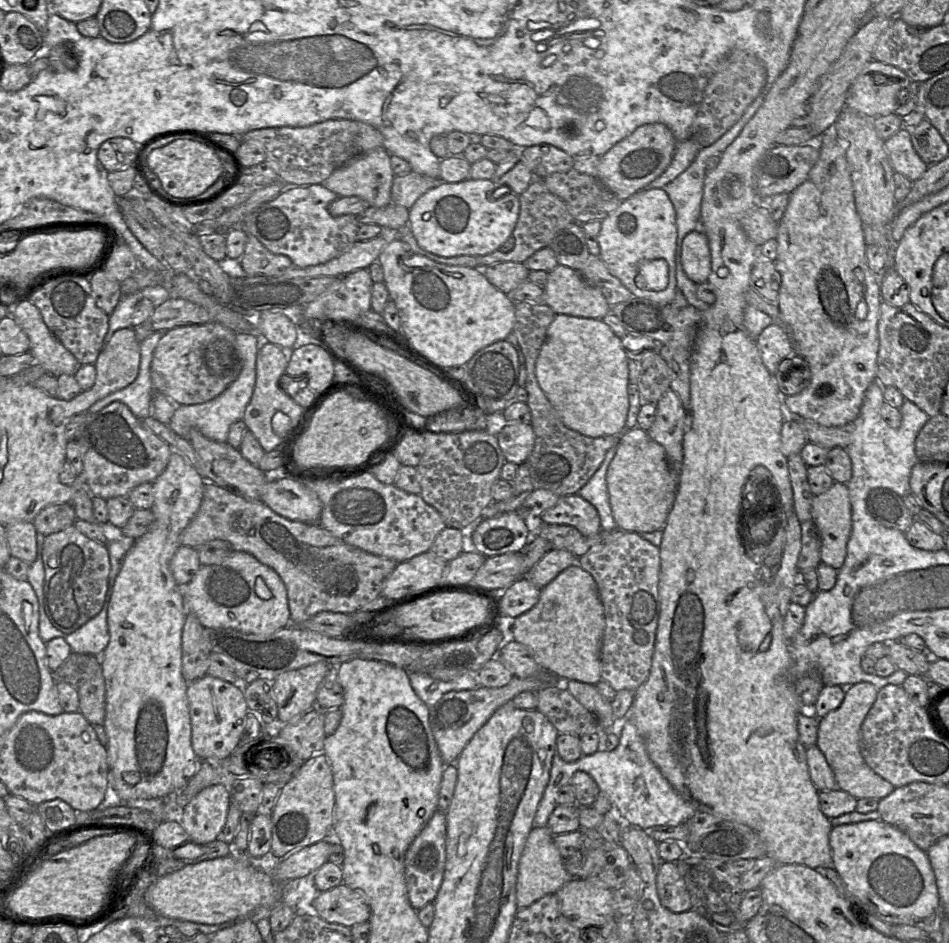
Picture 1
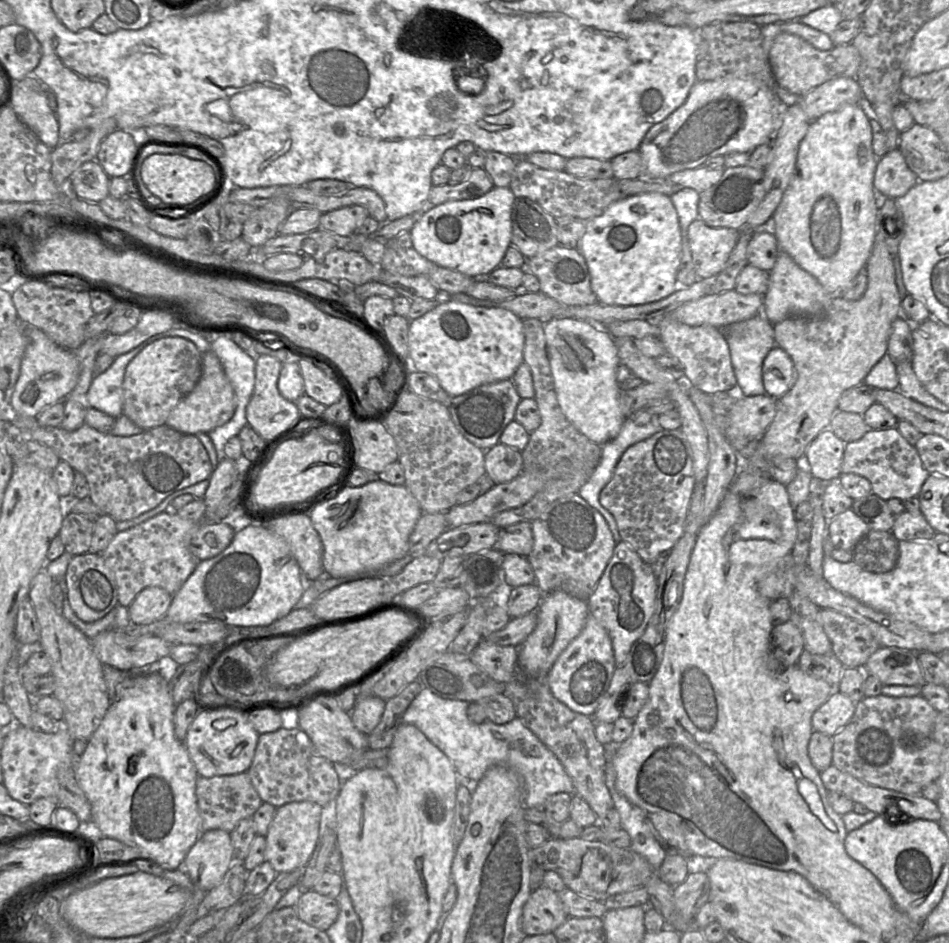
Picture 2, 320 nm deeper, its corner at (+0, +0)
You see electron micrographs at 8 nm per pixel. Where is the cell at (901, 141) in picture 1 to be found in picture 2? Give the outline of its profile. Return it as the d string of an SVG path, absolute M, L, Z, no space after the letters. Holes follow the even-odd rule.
M899 148L879 158L874 175L874 189L880 199L897 199L918 182L918 177L908 167Z

